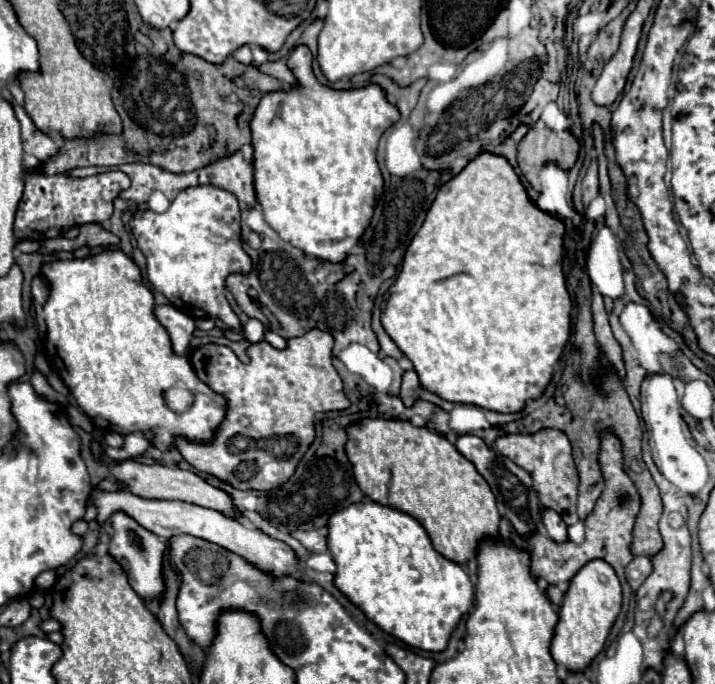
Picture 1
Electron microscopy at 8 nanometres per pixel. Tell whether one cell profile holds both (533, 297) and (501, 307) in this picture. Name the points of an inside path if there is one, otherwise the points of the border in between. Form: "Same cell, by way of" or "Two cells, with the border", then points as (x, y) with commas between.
Same cell, by way of (512, 292)

